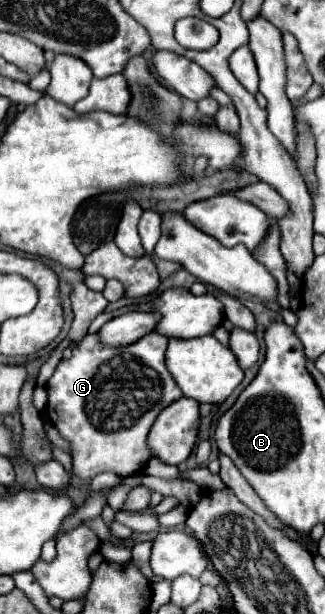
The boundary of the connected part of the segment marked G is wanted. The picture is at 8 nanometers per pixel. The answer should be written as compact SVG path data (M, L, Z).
M156 332L140 338L128 346L106 346L100 344L98 334L86 334L84 340L74 348L68 360L62 360L46 384L48 404L46 414L58 434L70 442L72 474L82 480L92 480L100 472L114 472L122 478L138 474L144 470L146 462L152 458L152 450L146 436L158 418L158 414L174 400L182 396L182 390L174 384L174 378L166 372L166 344L168 338Z

